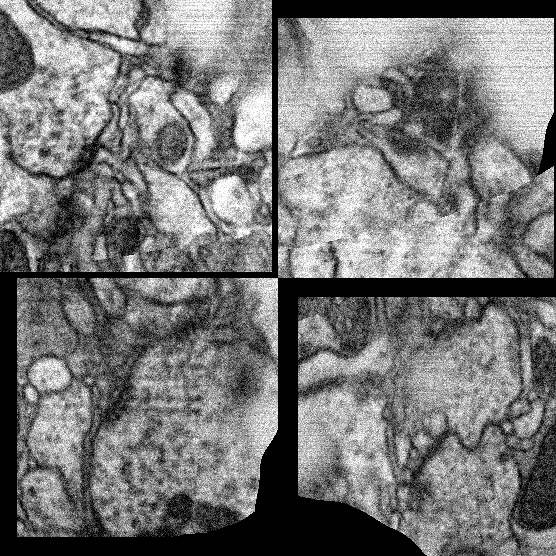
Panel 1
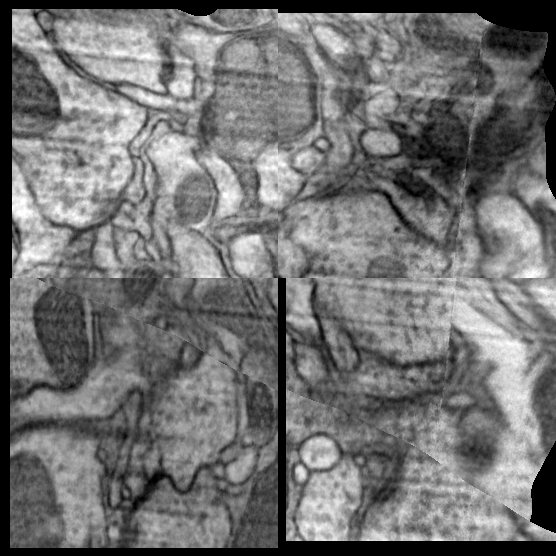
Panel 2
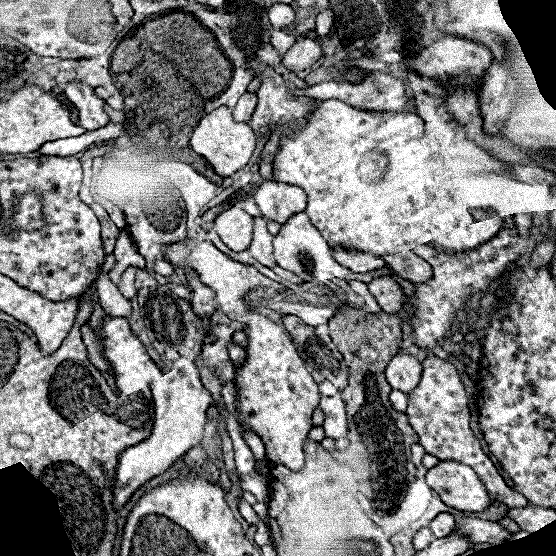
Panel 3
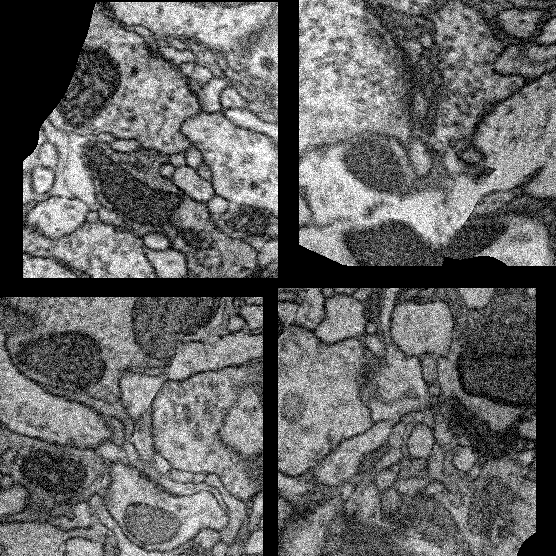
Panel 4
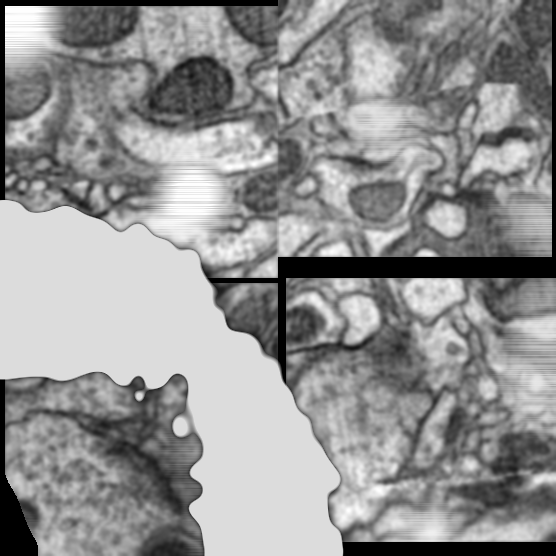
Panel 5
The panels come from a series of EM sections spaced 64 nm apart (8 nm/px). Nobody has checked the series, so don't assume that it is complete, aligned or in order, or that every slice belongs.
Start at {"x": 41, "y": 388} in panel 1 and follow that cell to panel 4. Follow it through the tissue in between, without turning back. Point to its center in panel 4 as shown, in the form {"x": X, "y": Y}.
{"x": 168, "y": 265}

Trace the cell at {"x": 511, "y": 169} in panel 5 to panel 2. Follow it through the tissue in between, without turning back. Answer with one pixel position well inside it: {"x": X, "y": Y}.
{"x": 181, "y": 87}

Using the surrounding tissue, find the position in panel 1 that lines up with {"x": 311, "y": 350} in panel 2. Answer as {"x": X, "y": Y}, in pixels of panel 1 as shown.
{"x": 76, "y": 291}

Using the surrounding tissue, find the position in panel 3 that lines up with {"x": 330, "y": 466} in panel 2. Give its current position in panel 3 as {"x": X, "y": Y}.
{"x": 420, "y": 378}

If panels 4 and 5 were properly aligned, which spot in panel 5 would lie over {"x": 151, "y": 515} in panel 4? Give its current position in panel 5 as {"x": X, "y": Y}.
{"x": 373, "y": 191}

